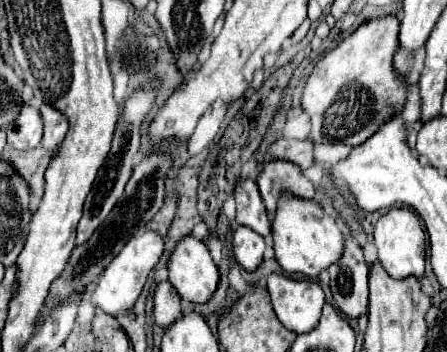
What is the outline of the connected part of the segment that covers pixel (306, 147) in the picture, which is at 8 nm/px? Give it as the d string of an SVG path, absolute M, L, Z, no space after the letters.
M279 139L269 147L269 157L275 159L289 159L297 163L303 171L313 165L313 147L311 139Z

